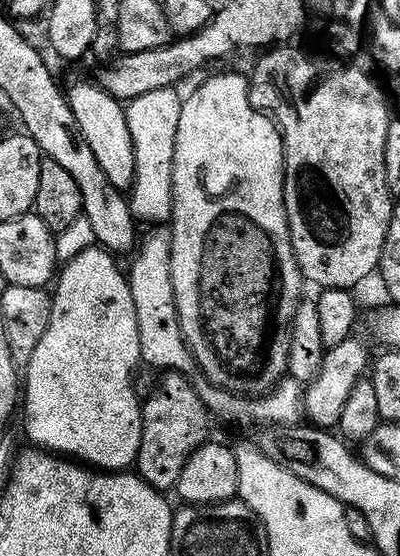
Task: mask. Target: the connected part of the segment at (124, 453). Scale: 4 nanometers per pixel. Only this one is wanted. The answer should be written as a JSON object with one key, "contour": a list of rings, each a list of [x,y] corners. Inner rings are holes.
{"contour":[[[92,244],[77,252],[77,256],[66,259],[54,279],[53,293],[51,297],[51,315],[44,334],[37,340],[33,348],[31,359],[25,369],[27,375],[27,395],[22,395],[21,410],[27,413],[27,438],[32,447],[46,450],[56,456],[66,456],[72,460],[78,460],[91,468],[98,468],[104,472],[123,472],[134,463],[137,456],[137,448],[141,448],[141,420],[143,408],[140,395],[135,395],[135,386],[131,383],[131,377],[135,374],[135,365],[140,365],[139,337],[137,336],[137,312],[133,308],[133,292],[127,283],[127,275],[115,263],[116,255],[112,251],[99,244]]]}

